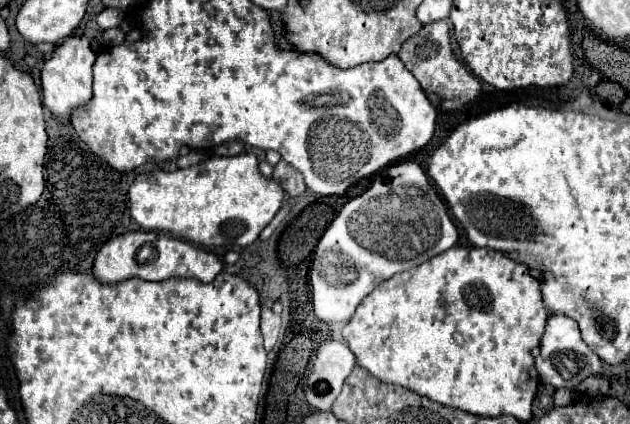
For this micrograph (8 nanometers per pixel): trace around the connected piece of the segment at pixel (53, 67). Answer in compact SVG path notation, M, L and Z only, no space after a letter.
M71 36L63 44L59 44L53 52L53 56L43 64L41 70L41 94L43 104L61 120L69 122L71 110L77 106L83 106L91 100L91 82L93 82L93 64L95 64L95 50L85 36Z

